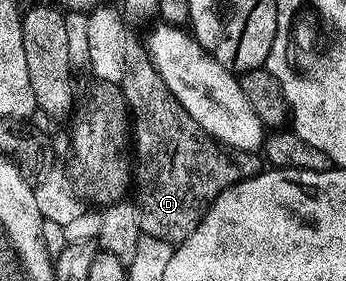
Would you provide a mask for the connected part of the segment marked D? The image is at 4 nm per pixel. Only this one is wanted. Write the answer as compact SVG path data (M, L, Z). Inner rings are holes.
M127 58L120 84L132 120L132 187L138 190L136 202L142 208L142 234L177 245L200 225L220 193L259 174L264 160L253 151L225 148L200 129L172 97L149 58L141 58Z

